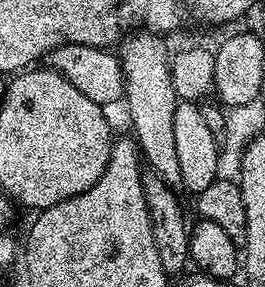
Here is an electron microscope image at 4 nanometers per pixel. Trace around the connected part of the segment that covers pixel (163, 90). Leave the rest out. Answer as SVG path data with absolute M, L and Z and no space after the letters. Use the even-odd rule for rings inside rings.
M134 32L119 46L121 67L125 72L125 97L123 106L129 109L129 118L133 121L132 135L135 137L142 157L156 171L156 177L172 188L181 186L183 168L179 168L179 156L175 153L175 108L179 101L175 84L171 76L171 50L165 47L166 39L152 32Z

